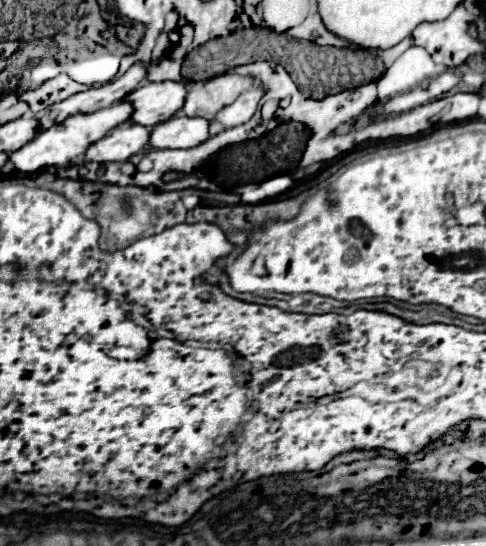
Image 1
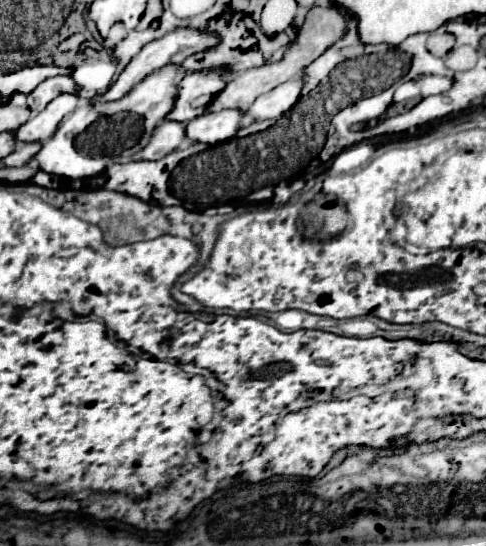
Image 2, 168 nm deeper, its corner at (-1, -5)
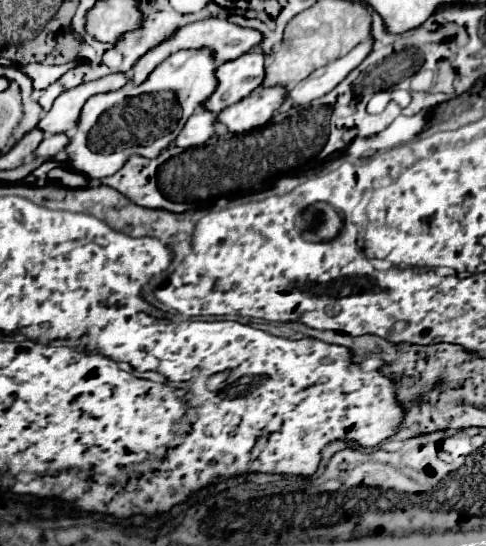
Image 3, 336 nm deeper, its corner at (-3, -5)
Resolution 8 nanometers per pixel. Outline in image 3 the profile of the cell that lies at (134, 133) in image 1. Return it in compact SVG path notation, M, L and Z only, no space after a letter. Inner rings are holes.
M199 109L197 113L193 113L189 117L189 121L181 129L181 133L173 141L173 145L181 147L181 149L203 145L213 135L213 131L215 131L215 113L211 113L207 109Z

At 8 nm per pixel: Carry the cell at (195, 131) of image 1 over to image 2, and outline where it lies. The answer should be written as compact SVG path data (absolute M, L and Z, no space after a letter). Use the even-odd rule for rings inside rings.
M223 109L215 113L205 113L187 123L187 137L207 145L233 139L239 131L239 123L243 115L245 111L241 109Z

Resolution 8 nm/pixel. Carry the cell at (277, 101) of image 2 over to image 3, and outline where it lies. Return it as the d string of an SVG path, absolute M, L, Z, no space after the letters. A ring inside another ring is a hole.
M371 39L359 43L355 49L351 49L345 57L339 57L331 63L327 63L325 67L313 71L307 79L299 81L295 87L291 87L287 91L287 101L291 107L297 105L307 105L317 97L323 97L325 93L329 93L337 83L341 83L345 79L345 75L355 69L365 55L371 51Z

